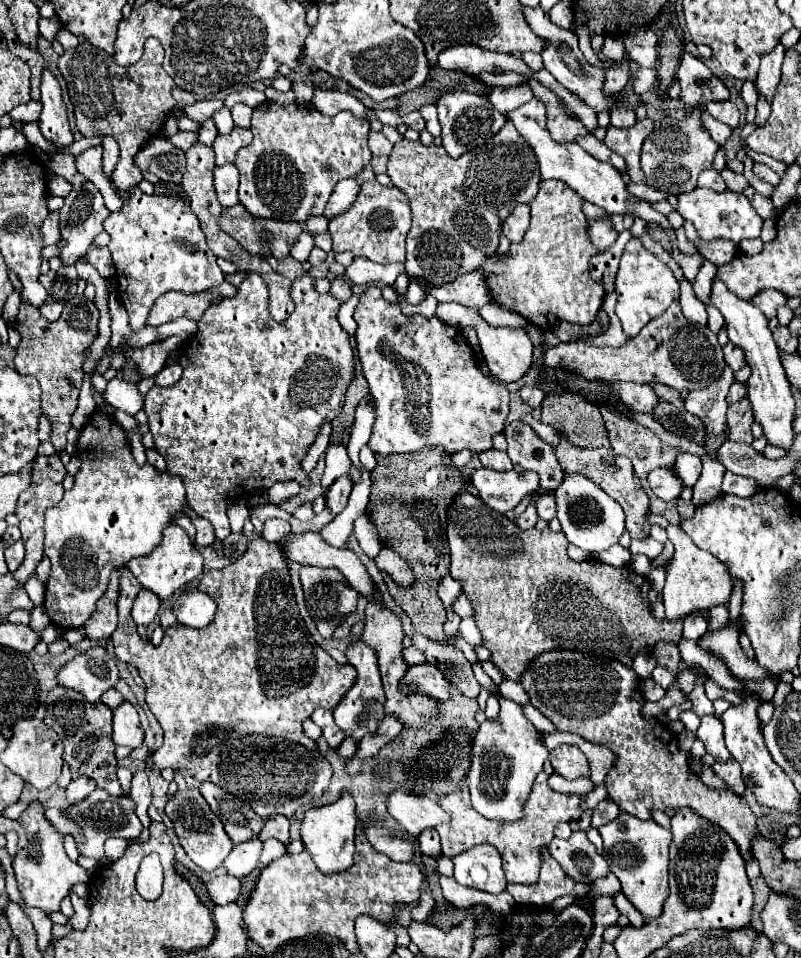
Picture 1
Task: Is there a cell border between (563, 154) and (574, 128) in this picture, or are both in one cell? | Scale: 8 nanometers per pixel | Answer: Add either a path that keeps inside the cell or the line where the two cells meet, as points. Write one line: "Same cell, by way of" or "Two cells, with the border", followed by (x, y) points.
Two cells, with the border (535, 98), (540, 99), (540, 101), (544, 103), (544, 107), (546, 108), (547, 128), (550, 132), (550, 135), (558, 143), (574, 144)

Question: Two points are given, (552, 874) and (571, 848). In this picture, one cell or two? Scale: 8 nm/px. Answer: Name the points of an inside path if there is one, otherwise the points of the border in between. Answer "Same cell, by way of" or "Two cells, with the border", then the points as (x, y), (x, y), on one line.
Two cells, with the border (548, 846), (552, 857), (560, 864), (566, 875), (569, 875), (576, 881), (589, 884)

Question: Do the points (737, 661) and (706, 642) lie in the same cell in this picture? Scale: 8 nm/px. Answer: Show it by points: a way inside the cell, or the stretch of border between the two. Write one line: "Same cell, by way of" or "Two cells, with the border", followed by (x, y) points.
Same cell, by way of (724, 644)

